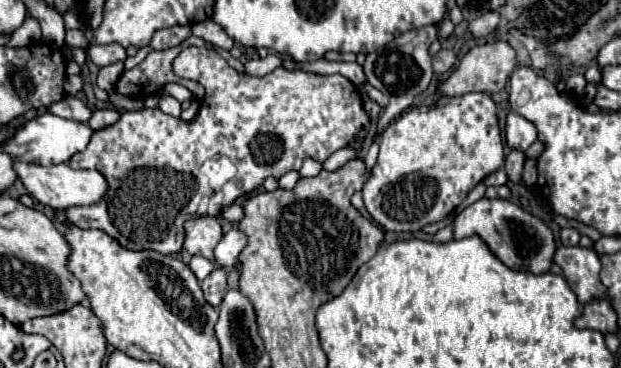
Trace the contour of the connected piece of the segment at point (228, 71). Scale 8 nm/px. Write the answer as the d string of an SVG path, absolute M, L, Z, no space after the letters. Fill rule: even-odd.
M197 46L181 50L181 54L173 61L172 68L177 76L197 80L205 88L205 98L195 120L183 122L181 118L173 118L163 114L161 110L149 108L123 112L119 122L93 132L87 148L83 152L77 152L69 160L71 168L95 168L109 182L109 190L101 198L101 202L93 206L67 208L69 220L79 228L99 228L111 234L115 240L119 240L121 246L127 246L129 250L149 248L161 254L179 252L183 248L183 222L187 218L217 218L223 206L229 206L231 202L235 202L235 198L261 186L267 176L279 178L289 170L299 170L301 162L309 156L323 162L331 152L343 148L355 136L365 136L363 126L369 124L357 86L341 74L321 76L303 70L275 68L271 74L255 78L227 66L227 62L213 48ZM221 156L227 156L231 160L231 164L235 166L235 176L215 190L209 184L209 178L201 174L201 166L205 164L205 160L217 160Z

